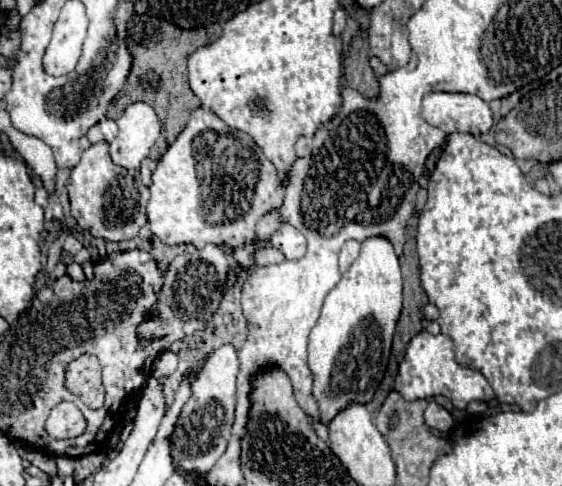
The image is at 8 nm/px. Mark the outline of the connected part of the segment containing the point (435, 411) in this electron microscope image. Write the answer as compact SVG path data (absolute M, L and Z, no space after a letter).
M430 401L428 407L426 407L426 413L424 413L424 419L426 419L426 425L432 427L432 429L438 429L440 433L450 433L452 427L454 427L454 419L452 415L440 407L438 403Z

